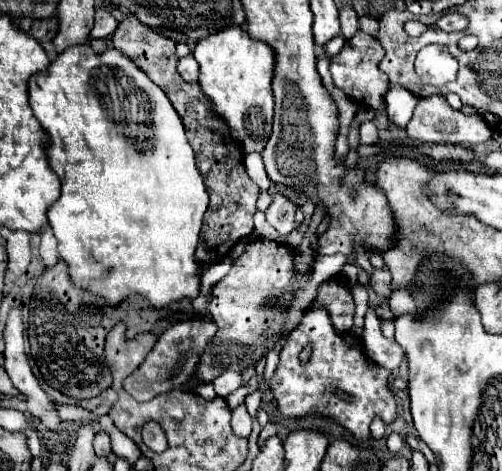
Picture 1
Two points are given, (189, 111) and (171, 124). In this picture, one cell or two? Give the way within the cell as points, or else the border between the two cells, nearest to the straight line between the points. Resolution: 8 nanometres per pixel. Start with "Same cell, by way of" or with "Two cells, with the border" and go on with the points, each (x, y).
Two cells, with the border (146, 76), (166, 93), (172, 106), (178, 111), (186, 127), (188, 142), (194, 149), (196, 166), (200, 171)

